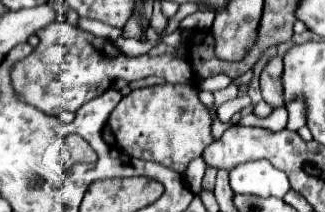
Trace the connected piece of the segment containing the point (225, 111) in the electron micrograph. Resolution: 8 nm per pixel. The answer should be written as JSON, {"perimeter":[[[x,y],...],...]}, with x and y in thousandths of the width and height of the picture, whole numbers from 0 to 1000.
{"perimeter":[[[723,458],[723,467],[692,476],[692,486],[674,495],[674,514],[668,514],[674,561],[680,561],[686,580],[705,580],[711,552],[735,524],[735,486],[772,486],[772,467],[766,467],[766,458]]]}

